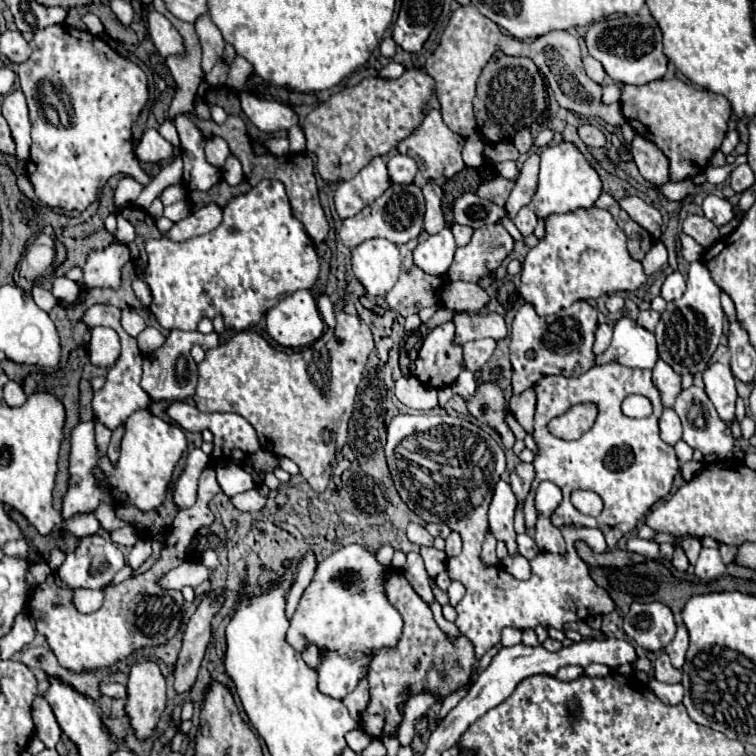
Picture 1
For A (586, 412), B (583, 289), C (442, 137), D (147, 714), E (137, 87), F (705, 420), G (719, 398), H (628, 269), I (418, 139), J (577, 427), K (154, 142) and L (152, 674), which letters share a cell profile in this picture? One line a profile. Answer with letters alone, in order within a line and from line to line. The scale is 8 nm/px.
A J
B H
C I
D L
E
F
G
K

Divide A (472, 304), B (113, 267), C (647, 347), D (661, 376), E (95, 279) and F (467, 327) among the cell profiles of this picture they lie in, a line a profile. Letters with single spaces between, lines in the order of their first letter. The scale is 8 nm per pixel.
A
B E
C
D
F

